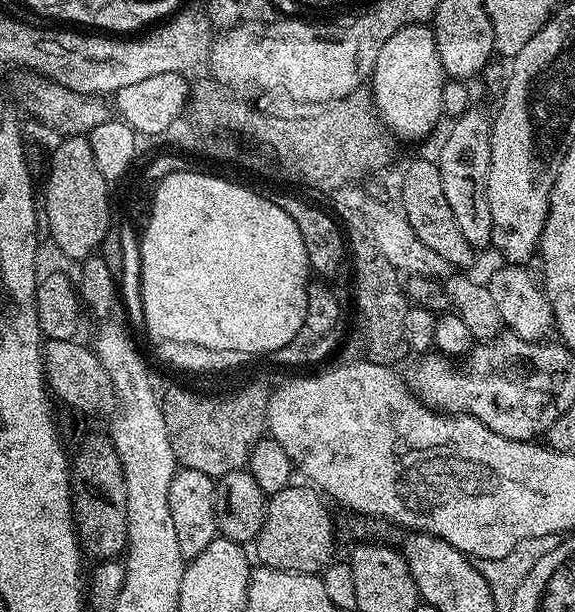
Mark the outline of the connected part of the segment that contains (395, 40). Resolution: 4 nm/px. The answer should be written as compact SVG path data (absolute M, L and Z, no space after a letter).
M428 24L408 25L395 31L383 43L371 74L373 108L381 125L394 138L402 137L405 141L427 136L436 127L437 120L442 120L441 100L446 80L435 35Z

